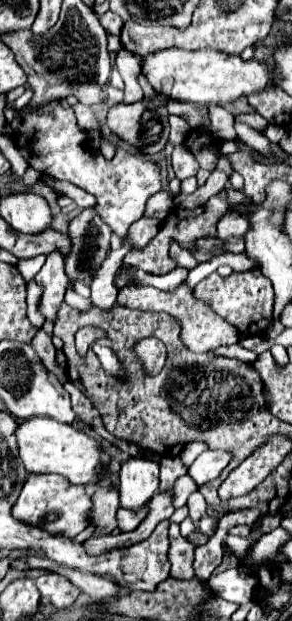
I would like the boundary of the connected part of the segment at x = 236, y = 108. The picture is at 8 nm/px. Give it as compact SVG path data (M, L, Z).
M240 97L237 101L233 103L225 104L225 108L231 110L232 114L235 116L241 113L253 113L255 109L249 105L247 97Z

